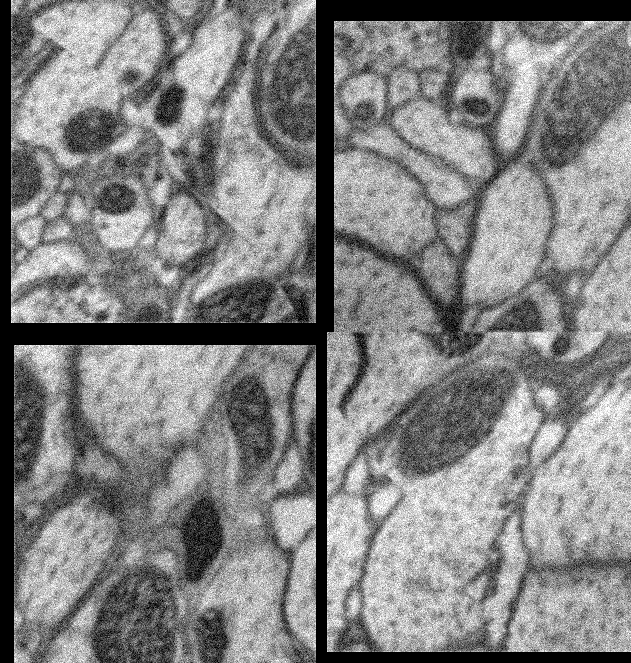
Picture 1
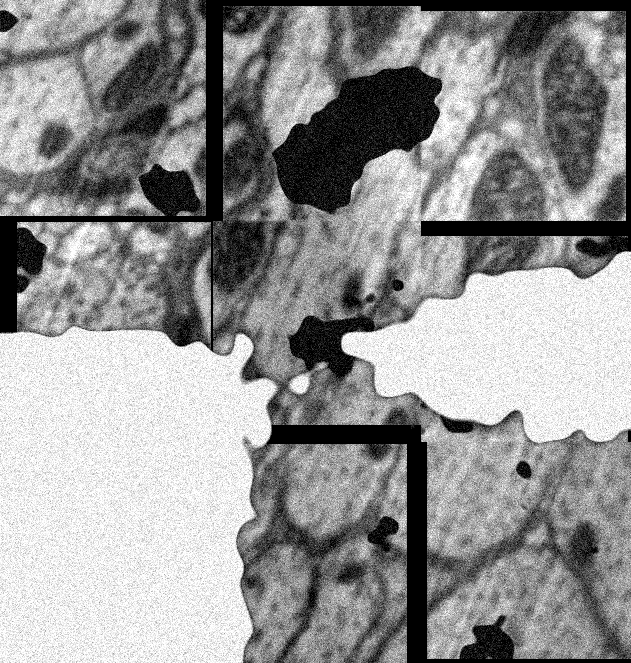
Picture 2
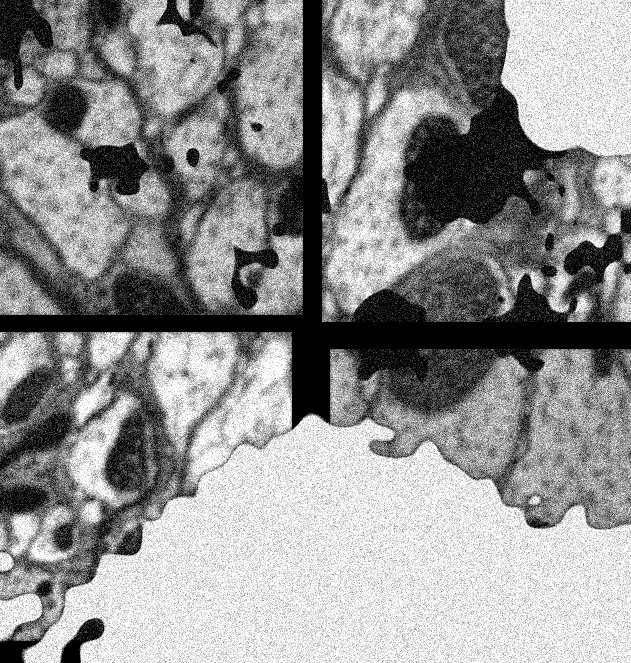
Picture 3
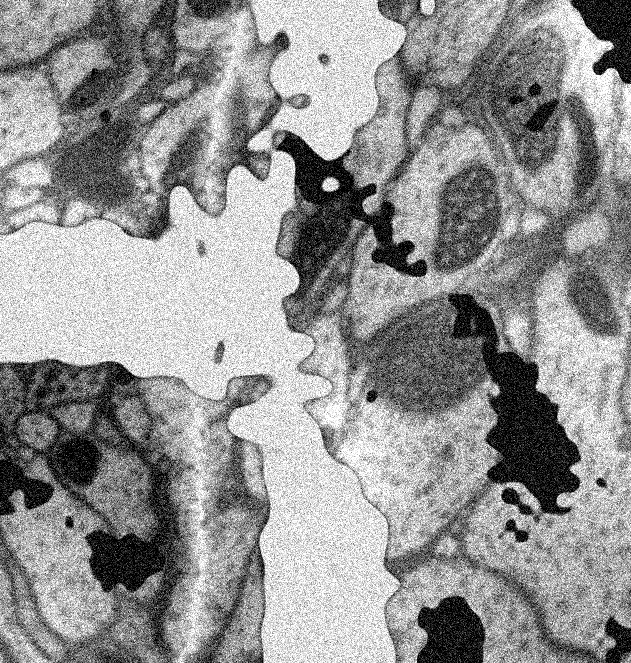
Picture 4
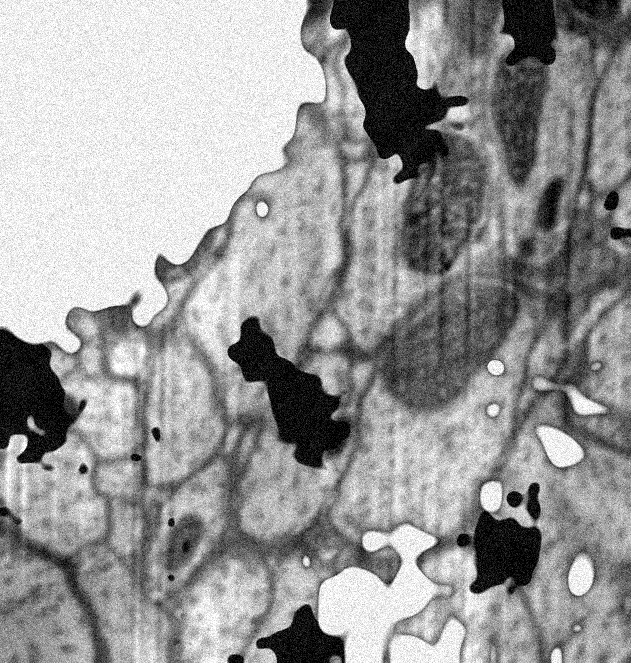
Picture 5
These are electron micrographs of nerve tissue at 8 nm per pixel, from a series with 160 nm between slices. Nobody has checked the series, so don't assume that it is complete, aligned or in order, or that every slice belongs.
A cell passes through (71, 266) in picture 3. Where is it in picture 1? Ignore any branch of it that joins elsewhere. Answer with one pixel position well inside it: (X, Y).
(357, 192)

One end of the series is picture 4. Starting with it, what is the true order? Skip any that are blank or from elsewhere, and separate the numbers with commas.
4, 3, 2, 5, 1

